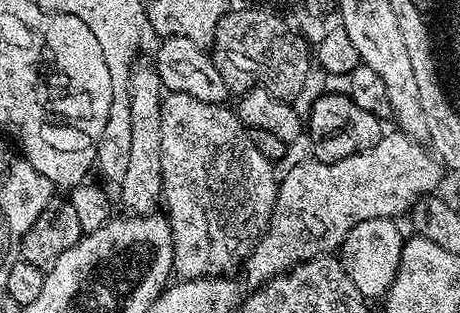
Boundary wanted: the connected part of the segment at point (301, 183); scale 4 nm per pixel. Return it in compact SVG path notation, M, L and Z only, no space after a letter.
M382 133L375 148L362 154L334 162L308 160L291 167L285 178L283 174L269 225L243 262L243 270L249 273L253 284L284 274L306 258L336 251L355 224L375 218L396 219L418 198L436 191L433 189L441 182L442 163L414 138L392 133Z

